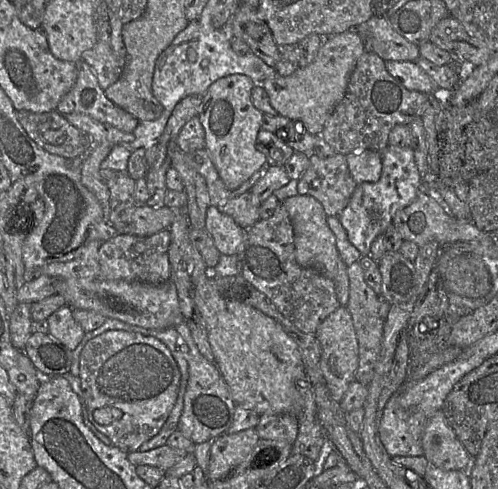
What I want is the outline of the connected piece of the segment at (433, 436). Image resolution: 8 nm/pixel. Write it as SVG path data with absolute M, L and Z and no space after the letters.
M443 411L434 414L422 436L423 456L429 465L442 470L466 470L472 458L455 435Z

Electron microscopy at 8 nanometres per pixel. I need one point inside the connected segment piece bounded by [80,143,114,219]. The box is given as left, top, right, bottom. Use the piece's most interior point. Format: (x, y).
(90, 178)

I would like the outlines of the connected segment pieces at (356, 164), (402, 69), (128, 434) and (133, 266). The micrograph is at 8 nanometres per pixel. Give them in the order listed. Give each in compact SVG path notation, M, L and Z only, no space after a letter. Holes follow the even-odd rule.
M363 149L346 155L350 175L356 184L376 182L382 172L382 158L379 151Z
M385 61L387 71L407 89L425 94L440 92L431 77L415 61Z
M109 330L87 342L80 355L81 388L83 404L88 419L96 430L107 436L113 446L128 453L136 452L139 447L156 436L168 419L177 400L180 386L180 370L169 348L159 339L138 332ZM115 407L122 411L121 419L109 425L94 420L96 409Z
M164 229L150 236L117 233L102 243L98 250L101 276L106 279L137 281L152 285L169 281L171 278L170 241L169 229Z

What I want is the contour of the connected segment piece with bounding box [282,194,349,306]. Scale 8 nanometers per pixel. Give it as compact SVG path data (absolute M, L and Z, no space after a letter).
M300 194L286 198L282 204L286 208L293 226L296 262L301 267L313 268L331 279L340 306L345 306L349 297L347 266L339 256L335 236L328 226L323 206L314 197Z

